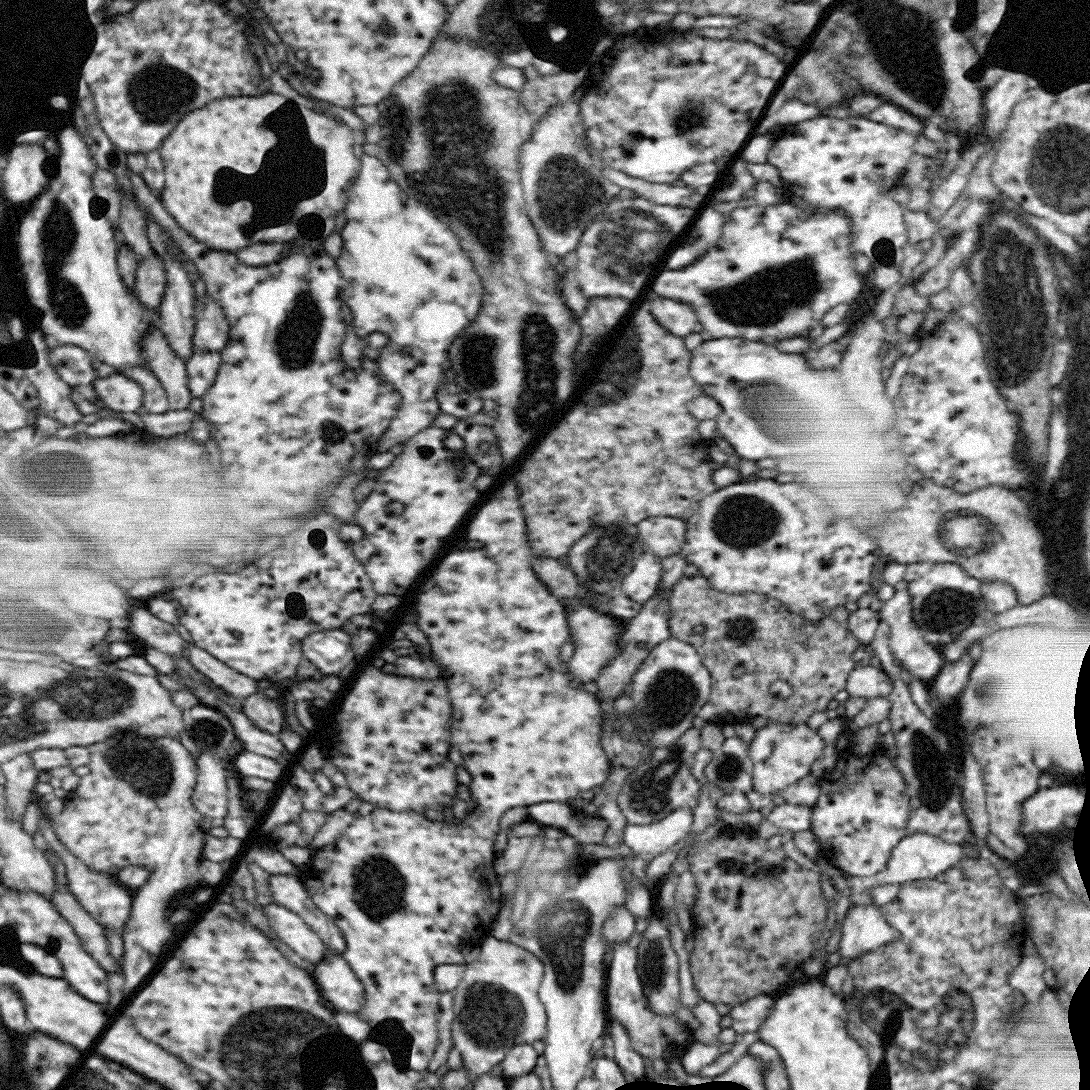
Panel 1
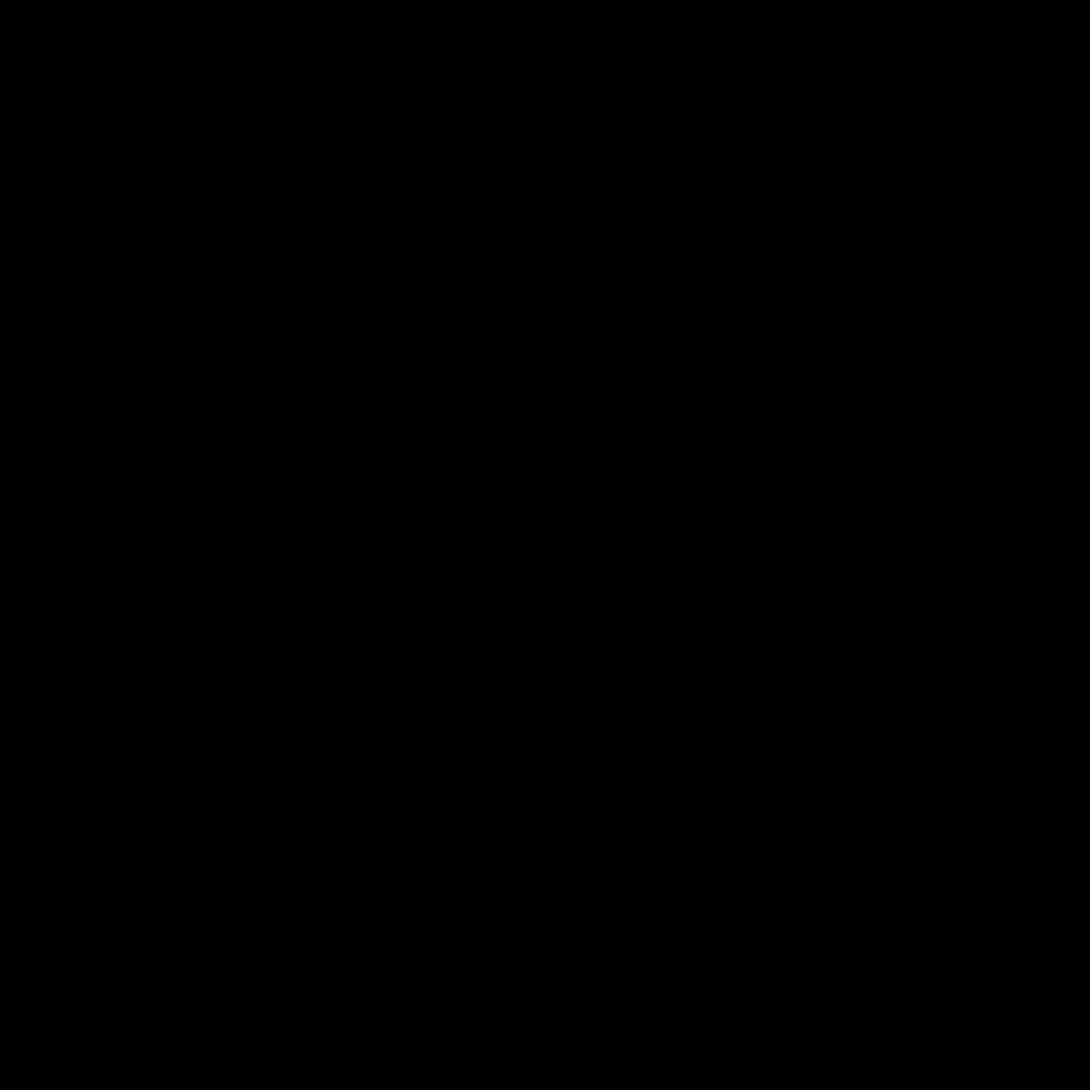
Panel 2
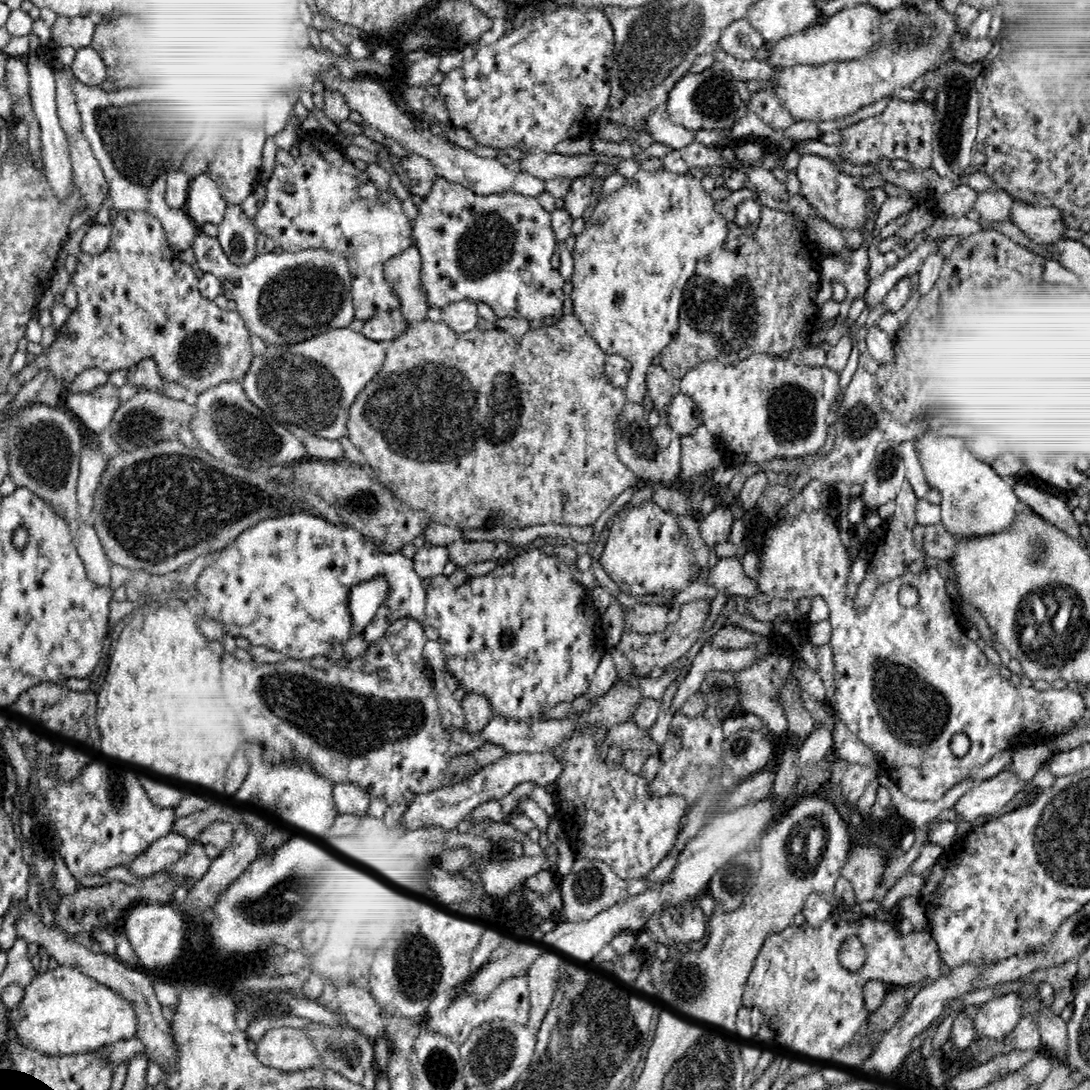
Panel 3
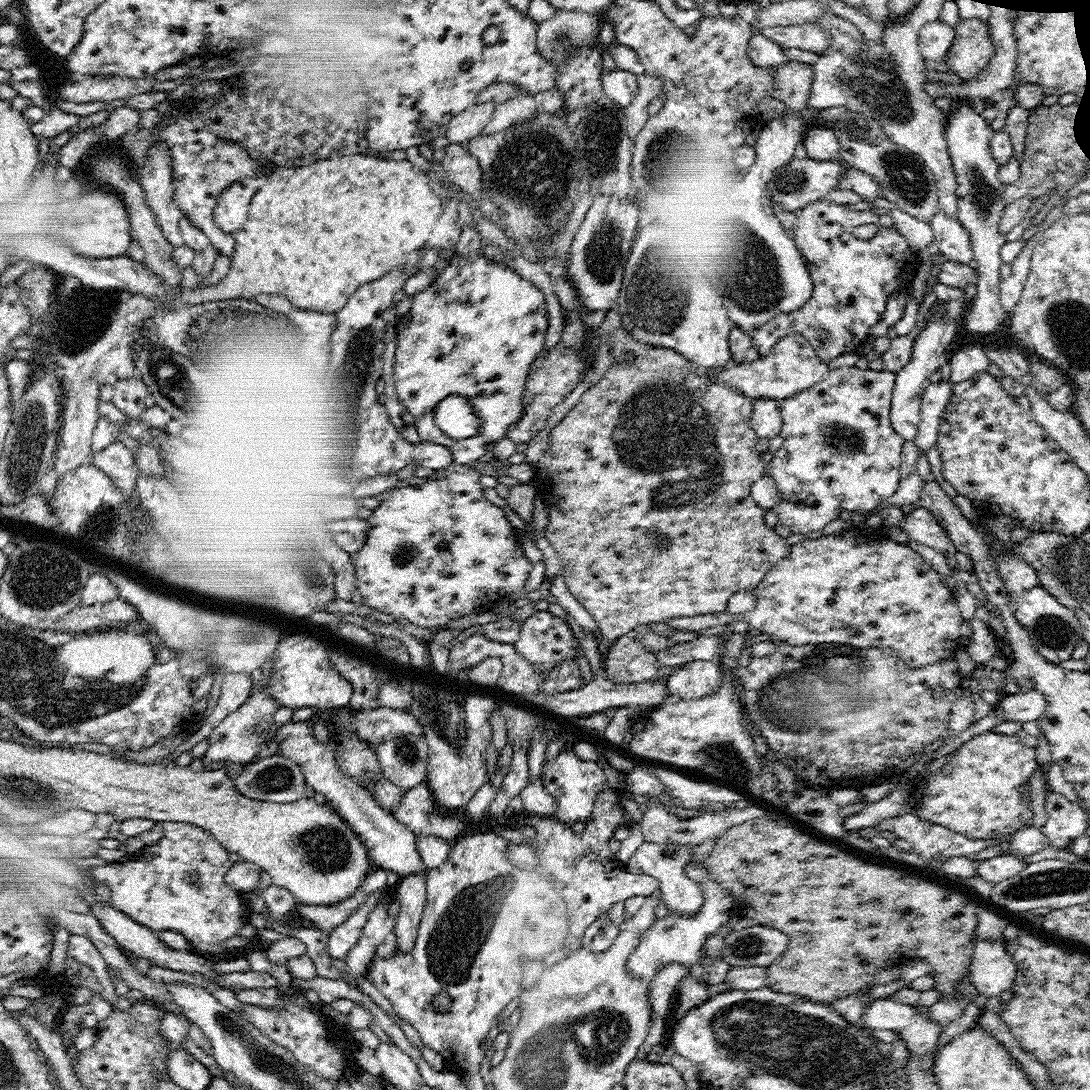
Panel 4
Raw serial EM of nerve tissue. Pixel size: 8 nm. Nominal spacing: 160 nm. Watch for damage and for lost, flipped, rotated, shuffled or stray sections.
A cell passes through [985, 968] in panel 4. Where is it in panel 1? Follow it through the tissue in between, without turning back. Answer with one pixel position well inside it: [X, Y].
[864, 930]

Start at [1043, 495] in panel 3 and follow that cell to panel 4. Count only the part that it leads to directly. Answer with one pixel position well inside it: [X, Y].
[664, 984]

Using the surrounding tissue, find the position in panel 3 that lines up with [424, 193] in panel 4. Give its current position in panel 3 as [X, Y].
[151, 623]

